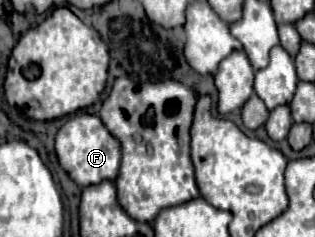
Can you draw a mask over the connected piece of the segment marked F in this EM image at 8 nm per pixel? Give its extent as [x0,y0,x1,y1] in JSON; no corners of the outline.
[55,114,121,186]

